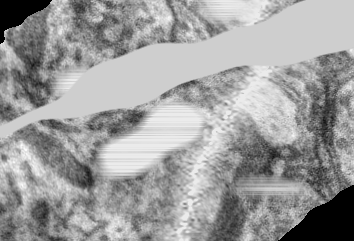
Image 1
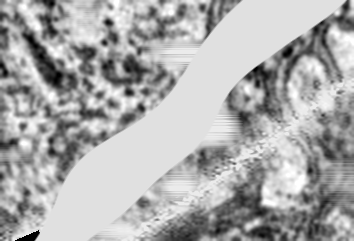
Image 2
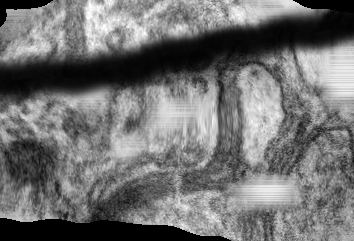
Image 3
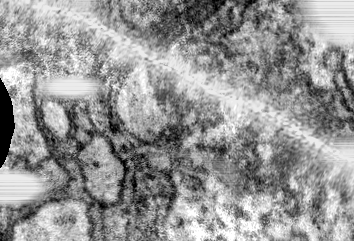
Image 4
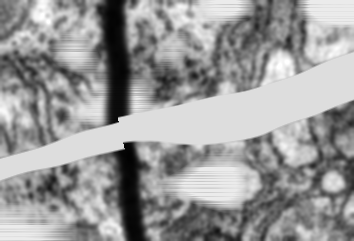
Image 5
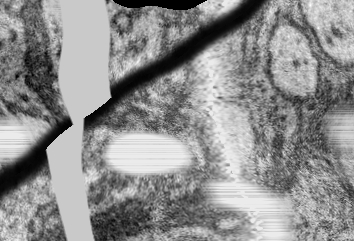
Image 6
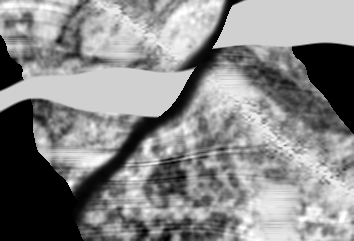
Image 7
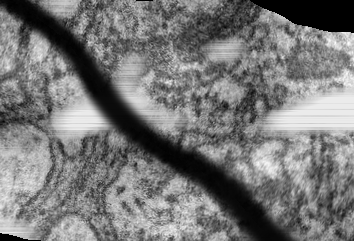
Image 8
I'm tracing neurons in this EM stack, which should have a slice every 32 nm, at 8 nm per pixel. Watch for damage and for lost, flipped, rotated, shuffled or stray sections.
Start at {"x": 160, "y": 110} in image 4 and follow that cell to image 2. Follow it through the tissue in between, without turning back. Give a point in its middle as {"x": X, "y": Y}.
{"x": 286, "y": 172}

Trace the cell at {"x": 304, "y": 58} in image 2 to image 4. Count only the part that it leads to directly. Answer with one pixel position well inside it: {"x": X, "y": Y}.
{"x": 104, "y": 171}

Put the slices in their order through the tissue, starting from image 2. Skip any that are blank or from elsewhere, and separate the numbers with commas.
2, 1, 7, 6, 3, 8, 5, 4

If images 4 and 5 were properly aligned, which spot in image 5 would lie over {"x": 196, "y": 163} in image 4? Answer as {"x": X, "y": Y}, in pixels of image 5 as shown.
{"x": 189, "y": 86}

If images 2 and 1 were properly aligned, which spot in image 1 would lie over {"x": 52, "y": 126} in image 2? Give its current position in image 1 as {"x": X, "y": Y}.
{"x": 125, "y": 219}

